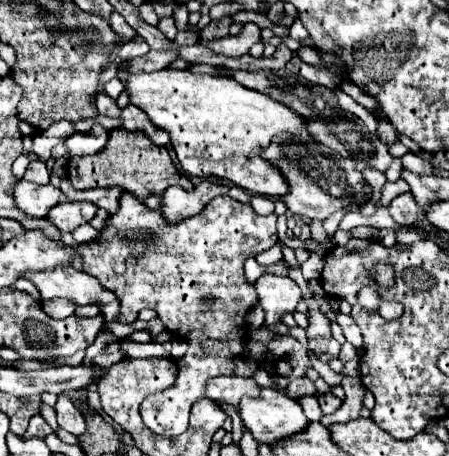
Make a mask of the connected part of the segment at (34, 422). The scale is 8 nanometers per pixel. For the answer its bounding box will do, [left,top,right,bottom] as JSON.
[23,414,53,438]

